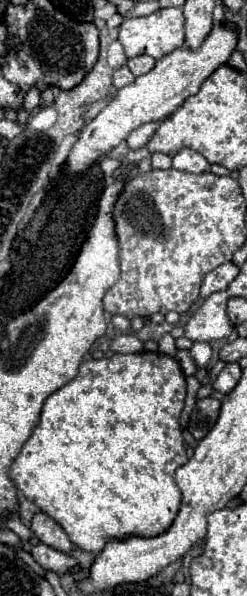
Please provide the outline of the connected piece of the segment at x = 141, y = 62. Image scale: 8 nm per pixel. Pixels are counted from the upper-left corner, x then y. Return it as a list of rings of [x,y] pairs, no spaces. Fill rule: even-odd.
[[[140,55],[140,57],[134,57],[134,59],[128,59],[128,69],[138,77],[138,75],[144,75],[148,73],[152,67],[154,67],[154,59],[148,57],[148,55]]]

